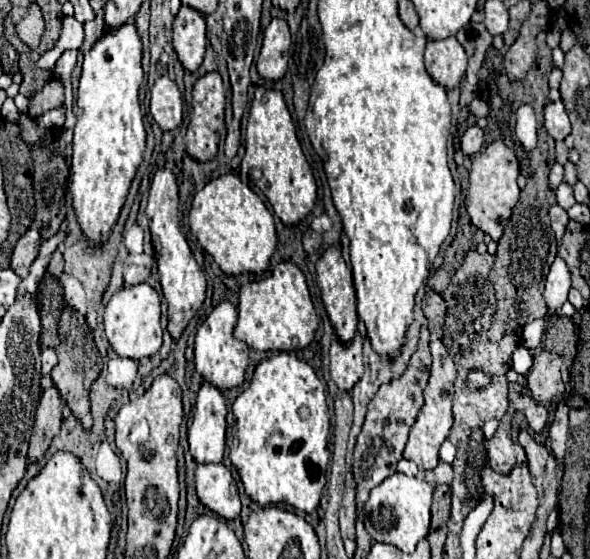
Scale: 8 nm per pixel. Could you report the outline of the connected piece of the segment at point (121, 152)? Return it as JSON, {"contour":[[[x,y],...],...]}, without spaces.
{"contour":[[[133,22],[103,32],[83,56],[73,138],[71,196],[79,226],[93,246],[101,246],[111,234],[131,180],[143,160],[145,126],[137,98],[143,82],[141,56],[141,38]]]}

